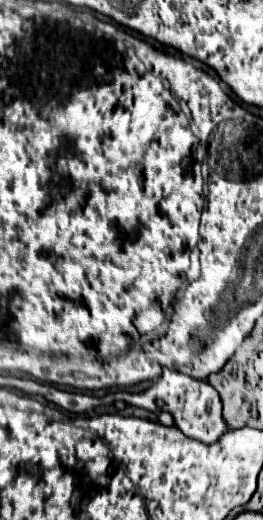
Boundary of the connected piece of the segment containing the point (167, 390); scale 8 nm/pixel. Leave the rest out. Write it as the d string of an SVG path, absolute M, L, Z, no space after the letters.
M165 370L163 376L149 390L145 390L141 394L121 392L121 398L127 398L129 404L139 406L139 408L147 408L147 410L153 410L153 412L165 410L165 412L173 414L177 428L185 436L189 436L193 440L199 440L199 442L205 442L205 444L211 444L213 440L217 440L227 430L227 426L223 422L223 416L221 416L221 400L219 400L217 390L205 380L195 380L191 376L179 374L179 372L173 372L173 370Z

